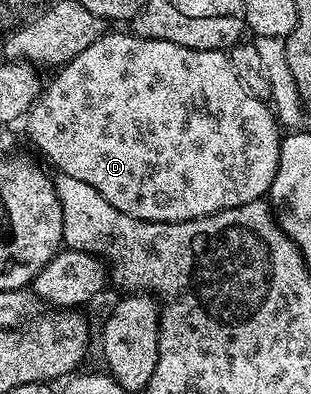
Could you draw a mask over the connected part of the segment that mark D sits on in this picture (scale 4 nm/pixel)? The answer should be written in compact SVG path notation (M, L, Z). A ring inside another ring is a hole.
M106 33L99 37L99 41L95 41L95 45L83 49L79 57L65 64L54 75L57 76L50 83L48 80L44 84L40 97L33 103L29 114L24 116L25 131L29 134L30 141L41 150L40 158L54 172L75 177L75 181L87 181L87 185L91 185L91 189L98 191L108 203L115 205L115 209L143 221L178 223L207 217L222 209L247 205L251 201L265 199L268 196L269 186L271 181L275 181L279 165L283 131L270 104L264 99L256 99L239 81L239 77L235 77L235 69L231 69L231 61L225 51L191 49L175 45L171 41L144 39L132 33L126 35Z

